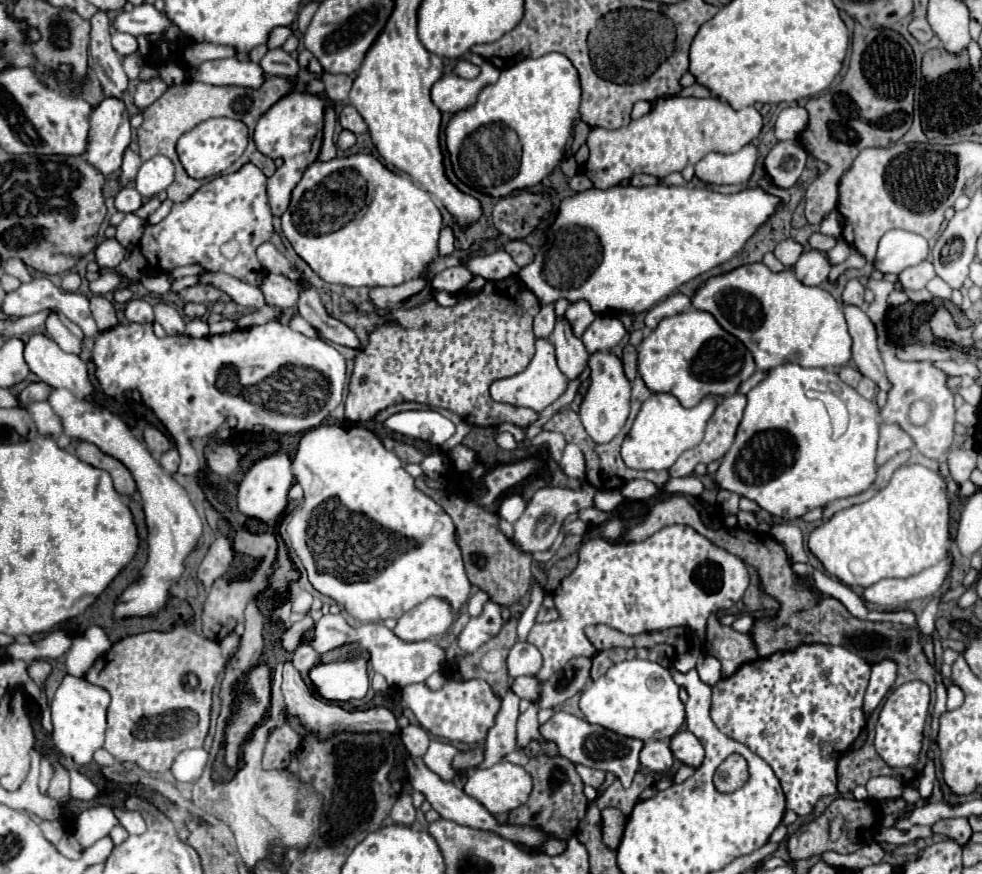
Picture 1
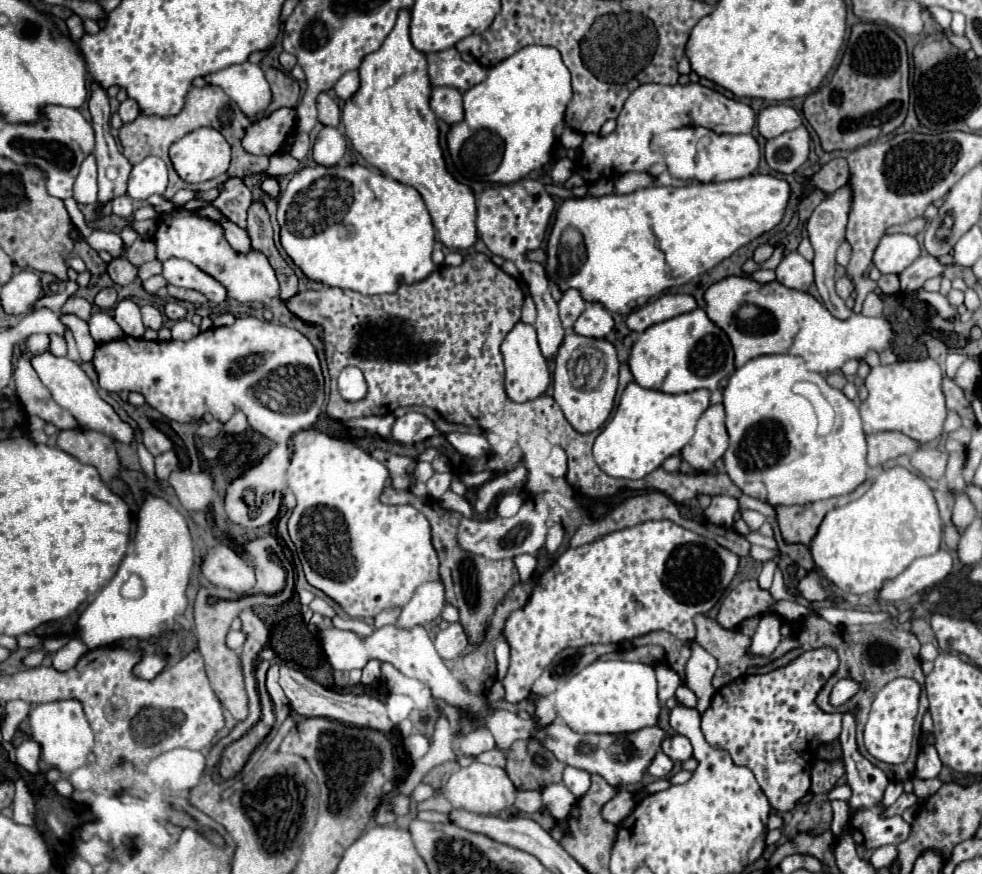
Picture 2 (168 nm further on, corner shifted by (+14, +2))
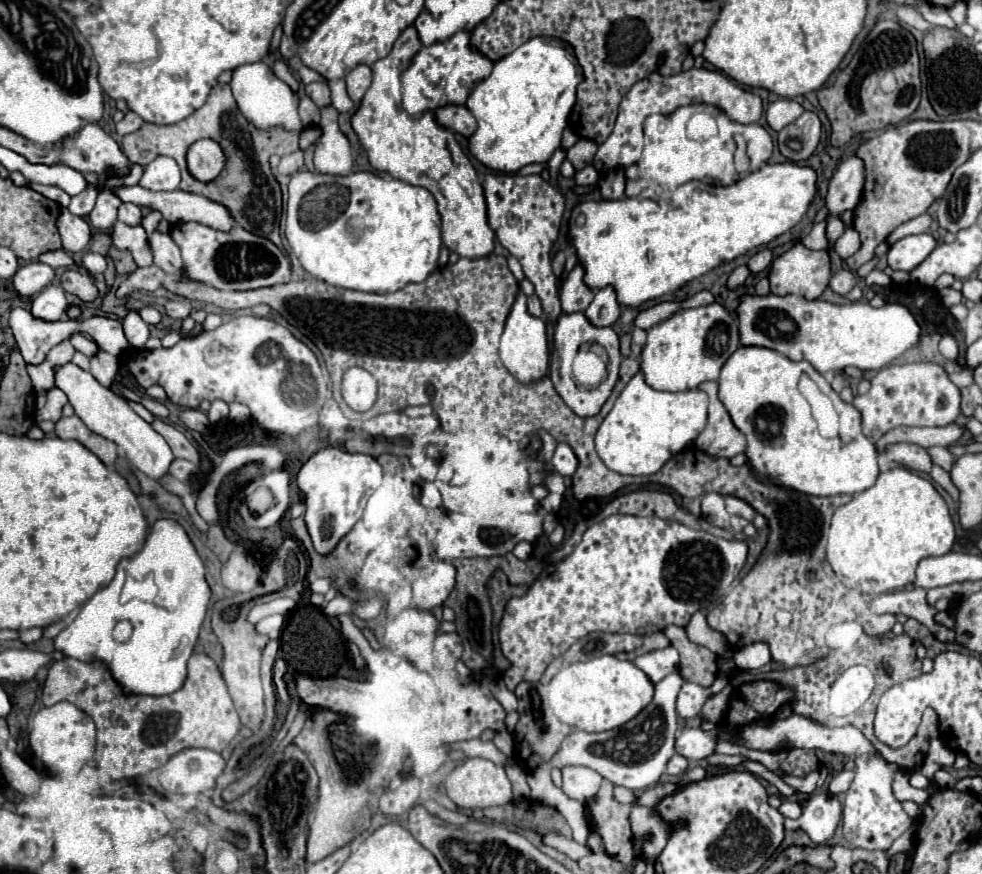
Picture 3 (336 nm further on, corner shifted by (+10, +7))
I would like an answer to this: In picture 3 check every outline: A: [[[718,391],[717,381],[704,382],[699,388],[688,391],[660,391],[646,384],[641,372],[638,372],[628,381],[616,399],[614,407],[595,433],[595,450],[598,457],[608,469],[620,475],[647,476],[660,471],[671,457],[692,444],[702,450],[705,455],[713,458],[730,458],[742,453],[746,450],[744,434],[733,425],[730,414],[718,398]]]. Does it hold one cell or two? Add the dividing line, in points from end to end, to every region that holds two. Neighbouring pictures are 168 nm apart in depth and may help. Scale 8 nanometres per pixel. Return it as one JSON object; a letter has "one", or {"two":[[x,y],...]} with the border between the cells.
{"A":{"two":[[698,388],[707,395],[708,404],[706,422],[693,443]]}}

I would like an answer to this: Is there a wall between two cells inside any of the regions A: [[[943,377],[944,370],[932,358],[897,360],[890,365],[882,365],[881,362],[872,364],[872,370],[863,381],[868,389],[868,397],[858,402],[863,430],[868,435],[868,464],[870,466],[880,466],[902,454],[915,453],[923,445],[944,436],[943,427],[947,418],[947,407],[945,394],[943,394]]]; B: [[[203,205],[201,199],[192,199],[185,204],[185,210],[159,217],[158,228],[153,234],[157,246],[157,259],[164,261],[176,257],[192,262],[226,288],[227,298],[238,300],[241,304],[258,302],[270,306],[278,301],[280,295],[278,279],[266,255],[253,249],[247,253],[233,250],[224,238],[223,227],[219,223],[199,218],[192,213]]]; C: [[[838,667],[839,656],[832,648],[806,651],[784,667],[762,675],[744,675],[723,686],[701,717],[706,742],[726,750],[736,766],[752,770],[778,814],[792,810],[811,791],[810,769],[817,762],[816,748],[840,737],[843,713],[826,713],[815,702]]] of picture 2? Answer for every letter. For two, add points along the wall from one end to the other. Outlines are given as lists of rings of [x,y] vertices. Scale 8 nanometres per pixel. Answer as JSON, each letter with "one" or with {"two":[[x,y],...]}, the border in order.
{"A":{"two":[[868,435],[877,431],[895,430],[913,437],[921,446]]},"B":"one","C":"one"}

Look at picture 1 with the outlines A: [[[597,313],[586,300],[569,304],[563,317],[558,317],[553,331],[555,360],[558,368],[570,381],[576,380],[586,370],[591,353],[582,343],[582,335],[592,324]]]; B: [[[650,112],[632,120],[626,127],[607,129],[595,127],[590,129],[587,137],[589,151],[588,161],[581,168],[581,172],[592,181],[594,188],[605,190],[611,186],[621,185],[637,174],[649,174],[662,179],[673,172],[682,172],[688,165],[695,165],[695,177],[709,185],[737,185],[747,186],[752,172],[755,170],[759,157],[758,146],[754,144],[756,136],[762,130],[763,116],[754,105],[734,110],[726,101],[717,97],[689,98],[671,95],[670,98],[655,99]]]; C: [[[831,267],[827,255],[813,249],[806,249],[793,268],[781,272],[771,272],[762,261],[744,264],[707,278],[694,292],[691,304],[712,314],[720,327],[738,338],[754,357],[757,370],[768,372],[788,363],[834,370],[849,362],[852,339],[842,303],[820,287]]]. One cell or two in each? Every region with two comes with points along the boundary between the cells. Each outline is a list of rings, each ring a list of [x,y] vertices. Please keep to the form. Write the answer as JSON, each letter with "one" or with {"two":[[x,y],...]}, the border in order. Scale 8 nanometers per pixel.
{"A":{"two":[[563,317],[569,324],[571,331],[580,338]]},"B":{"two":[[753,143],[746,143],[740,149],[726,154],[710,151],[694,164]]},"C":{"two":[[791,268],[793,273],[804,283],[819,286]]}}

